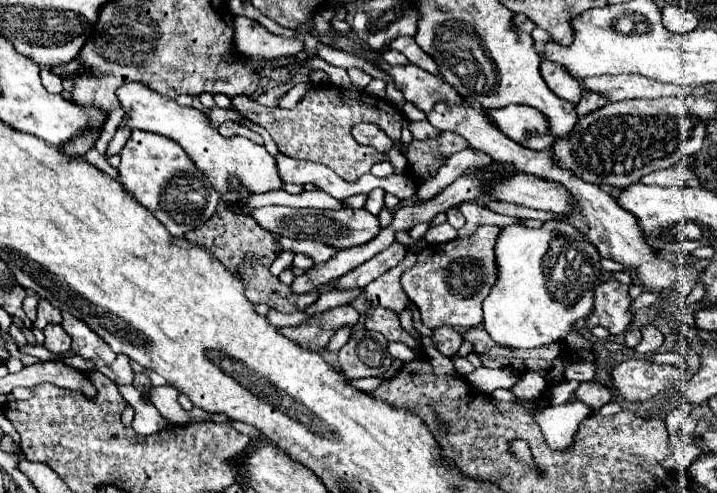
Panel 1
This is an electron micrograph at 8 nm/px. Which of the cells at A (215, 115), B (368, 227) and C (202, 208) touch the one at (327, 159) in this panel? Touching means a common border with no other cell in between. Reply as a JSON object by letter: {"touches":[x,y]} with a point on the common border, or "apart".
{"A":{"touches":[238,111]},"B":"apart","C":"apart"}

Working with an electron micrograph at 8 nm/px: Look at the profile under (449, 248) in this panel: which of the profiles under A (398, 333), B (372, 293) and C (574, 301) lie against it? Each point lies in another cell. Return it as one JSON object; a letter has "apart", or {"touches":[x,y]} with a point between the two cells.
{"A":"apart","B":{"touches":[402,288]},"C":{"touches":[496,276]}}

